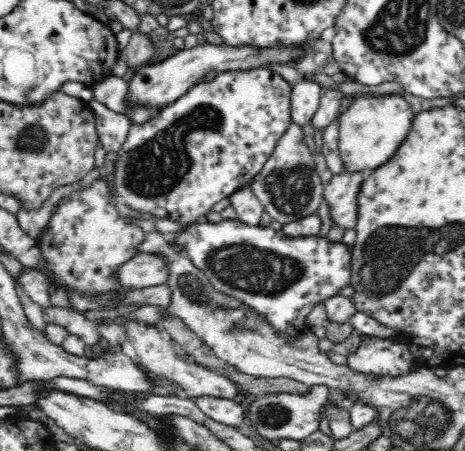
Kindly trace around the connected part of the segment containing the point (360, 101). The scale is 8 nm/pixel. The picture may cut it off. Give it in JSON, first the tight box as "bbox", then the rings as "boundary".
{"bbox":[339,95,415,173],"boundary":[[[401,95],[362,96],[352,98],[350,106],[340,114],[339,152],[344,173],[369,173],[396,154],[411,132],[415,115]]]}

